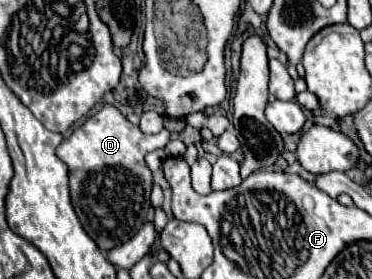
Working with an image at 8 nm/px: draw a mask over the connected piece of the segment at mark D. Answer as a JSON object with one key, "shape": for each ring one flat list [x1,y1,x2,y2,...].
{"shape":[[104,105,96,115,56,147,56,155,68,165,70,199,86,233,98,243,100,251,108,251,128,241,136,229,146,223,150,211,152,171,144,157,154,149,164,149,170,133,162,129,156,135,142,133,114,105]]}

